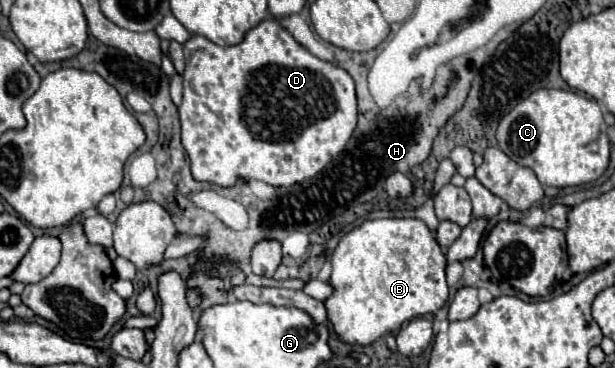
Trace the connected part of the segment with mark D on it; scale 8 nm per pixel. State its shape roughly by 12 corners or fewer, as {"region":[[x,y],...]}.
{"region":[[275,20],[183,42],[195,180],[291,186],[357,124],[353,78]]}

